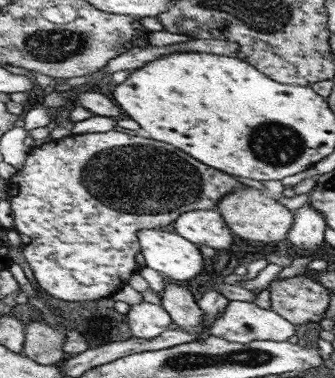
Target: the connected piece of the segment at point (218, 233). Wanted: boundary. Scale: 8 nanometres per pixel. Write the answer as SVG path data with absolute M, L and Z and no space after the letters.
M194 210L179 215L175 220L175 233L194 241L195 244L208 246L215 251L229 250L233 246L233 234L227 228L222 213L211 210Z

